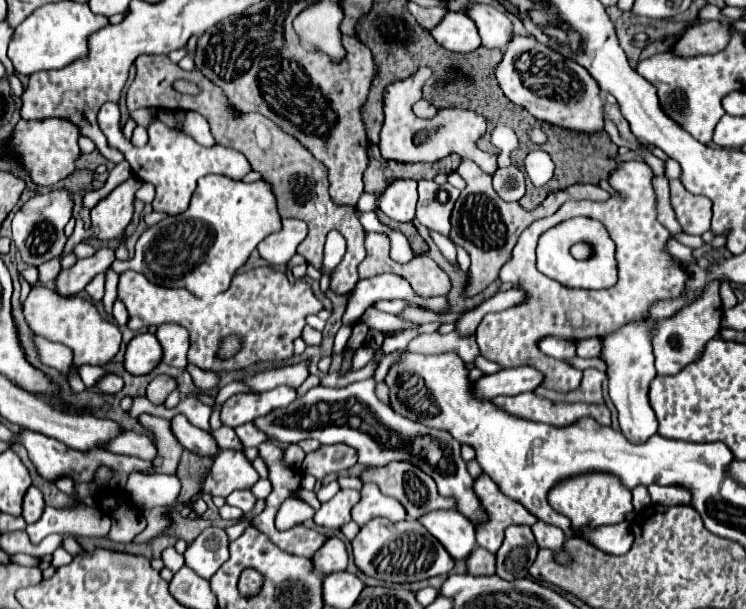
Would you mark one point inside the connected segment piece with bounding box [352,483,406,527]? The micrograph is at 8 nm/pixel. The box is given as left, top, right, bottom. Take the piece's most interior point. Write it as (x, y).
(373, 504)

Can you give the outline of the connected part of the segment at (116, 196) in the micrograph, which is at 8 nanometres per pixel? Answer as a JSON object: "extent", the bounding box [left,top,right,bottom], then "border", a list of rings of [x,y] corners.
{"extent":[90,177,142,261],"border":[[[130,177],[128,181],[120,183],[106,199],[102,199],[92,211],[92,227],[90,235],[100,241],[114,241],[118,239],[120,245],[116,247],[114,255],[120,261],[128,259],[128,249],[124,245],[124,231],[132,219],[132,203],[134,193],[142,187],[140,179]]]}

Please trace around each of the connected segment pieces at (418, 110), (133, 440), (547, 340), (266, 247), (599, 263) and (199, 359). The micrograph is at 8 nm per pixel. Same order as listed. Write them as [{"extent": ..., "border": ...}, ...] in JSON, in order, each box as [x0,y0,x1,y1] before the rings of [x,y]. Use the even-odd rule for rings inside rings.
[{"extent":[412,99,438,119],"border":[[[420,99],[418,103],[414,103],[412,111],[414,111],[418,117],[422,117],[422,119],[430,119],[432,115],[436,115],[438,109],[436,109],[432,103],[428,103],[426,99]]]},{"extent":[100,431,158,461],"border":[[[122,431],[118,437],[110,439],[100,449],[110,451],[110,453],[120,453],[120,455],[134,455],[146,461],[152,461],[158,453],[146,435],[140,435],[136,431]]]},{"extent":[540,337,576,357],"border":[[[544,337],[540,339],[542,353],[550,357],[574,357],[576,355],[576,345],[572,339],[562,339],[562,337]]]},{"extent":[258,219,308,265],"border":[[[282,219],[282,229],[268,235],[258,245],[258,253],[270,265],[286,265],[294,255],[300,241],[306,237],[308,227],[300,219]]]},{"extent":[536,217,617,289],"border":[[[576,217],[552,227],[541,235],[536,248],[536,266],[540,273],[558,281],[560,285],[570,288],[608,289],[617,282],[617,261],[614,259],[614,243],[608,237],[604,225],[594,219]],[[580,241],[590,241],[594,247],[594,255],[590,261],[576,261],[570,255],[570,247]]]},{"extent":[118,267,324,371],"border":[[[258,267],[240,273],[232,279],[228,291],[208,299],[194,297],[184,289],[164,289],[148,283],[144,275],[136,271],[124,271],[118,283],[118,297],[124,301],[130,321],[130,329],[144,329],[150,325],[176,323],[190,333],[190,363],[202,371],[236,371],[246,369],[254,363],[266,361],[286,361],[294,355],[294,341],[302,335],[306,325],[306,315],[316,315],[324,309],[312,287],[302,277],[294,283],[288,281],[286,273],[274,267]],[[224,335],[240,335],[244,339],[244,351],[236,359],[220,361],[216,359],[216,347]]]}]

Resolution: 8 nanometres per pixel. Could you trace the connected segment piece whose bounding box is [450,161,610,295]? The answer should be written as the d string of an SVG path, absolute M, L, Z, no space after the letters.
M462 161L462 165L456 169L460 177L464 177L466 187L462 189L450 217L450 239L460 245L472 259L470 271L468 271L468 295L476 295L484 291L492 281L498 279L500 267L510 259L510 253L522 233L524 227L534 223L536 219L552 215L562 203L568 199L588 199L588 201L602 201L608 199L610 193L604 191L600 185L570 185L568 189L554 191L550 193L544 203L540 203L536 209L526 211L520 207L520 203L506 203L504 199L498 197L498 193L492 189L492 176L484 173L476 163L472 161Z

